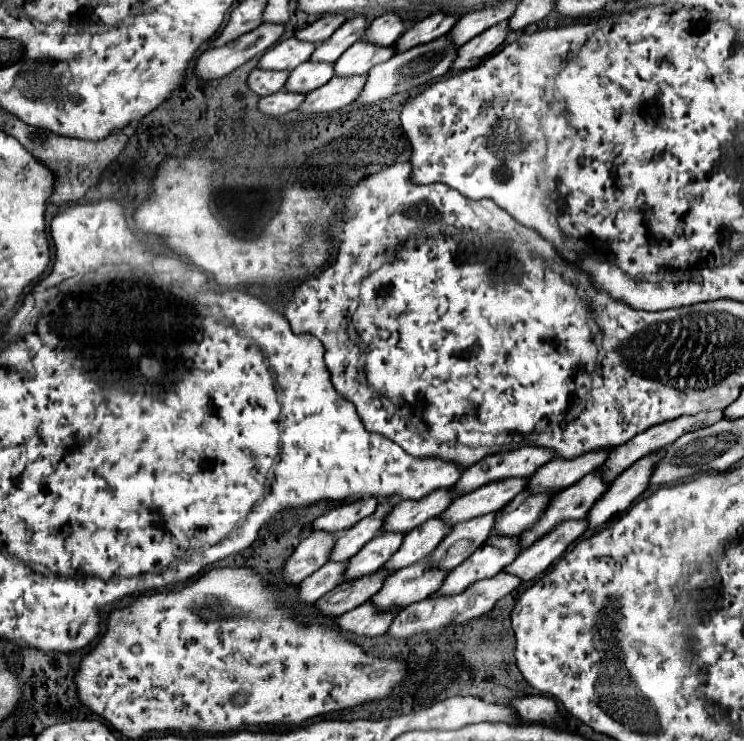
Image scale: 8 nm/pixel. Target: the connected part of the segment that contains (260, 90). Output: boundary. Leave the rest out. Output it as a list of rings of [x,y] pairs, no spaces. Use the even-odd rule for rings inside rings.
[[[256,68],[248,74],[248,88],[258,96],[274,94],[284,88],[286,78],[288,78],[288,72],[264,72]]]

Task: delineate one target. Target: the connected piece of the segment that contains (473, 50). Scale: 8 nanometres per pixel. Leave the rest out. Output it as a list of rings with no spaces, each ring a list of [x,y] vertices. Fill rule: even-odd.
[[[500,22],[482,34],[474,36],[470,42],[466,42],[462,48],[458,48],[458,56],[452,64],[454,70],[466,70],[478,66],[486,56],[490,56],[508,36],[508,22]]]

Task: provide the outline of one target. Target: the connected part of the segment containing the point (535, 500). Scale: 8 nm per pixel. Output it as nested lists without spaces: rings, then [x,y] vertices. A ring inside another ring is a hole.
[[[520,492],[506,504],[506,508],[498,510],[498,520],[494,522],[494,532],[500,536],[518,536],[518,532],[528,530],[538,522],[542,512],[548,506],[550,496],[546,494],[530,494],[530,492]]]

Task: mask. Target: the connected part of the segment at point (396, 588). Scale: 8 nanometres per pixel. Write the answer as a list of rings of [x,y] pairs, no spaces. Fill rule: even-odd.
[[[420,562],[414,566],[406,566],[384,580],[382,590],[378,590],[370,602],[378,610],[396,610],[406,608],[418,600],[426,600],[432,596],[444,582],[446,572],[438,568],[430,568],[428,562]]]

